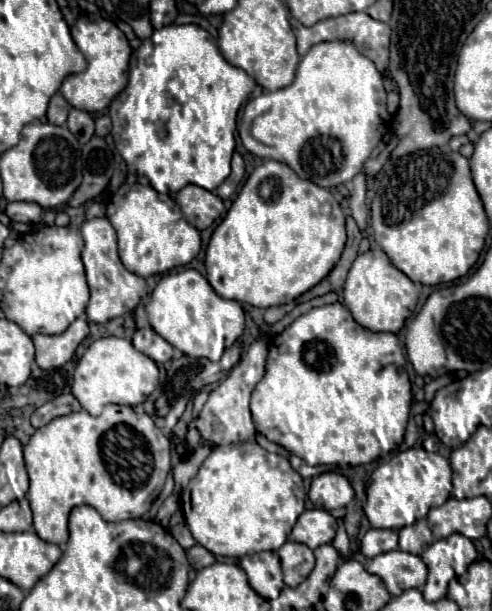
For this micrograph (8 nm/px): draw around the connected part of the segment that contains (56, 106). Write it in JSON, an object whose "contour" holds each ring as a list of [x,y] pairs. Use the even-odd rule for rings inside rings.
{"contour":[[[56,92],[56,94],[50,98],[50,104],[48,104],[48,114],[46,114],[46,116],[48,116],[48,122],[58,124],[58,126],[66,124],[68,110],[70,110],[68,102],[62,98],[60,92]]]}

